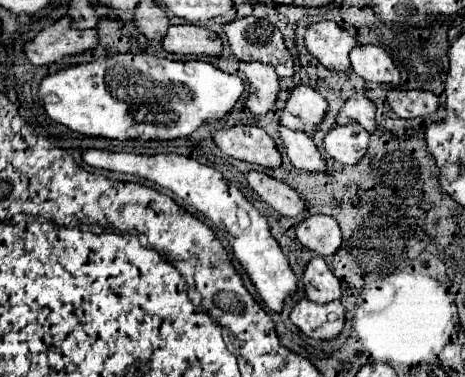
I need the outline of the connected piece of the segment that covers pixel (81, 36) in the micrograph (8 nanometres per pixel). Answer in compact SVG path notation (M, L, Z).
M62 18L56 24L42 30L28 46L26 56L34 66L50 66L62 62L66 56L84 54L98 46L96 30L76 30L70 26L70 18Z

